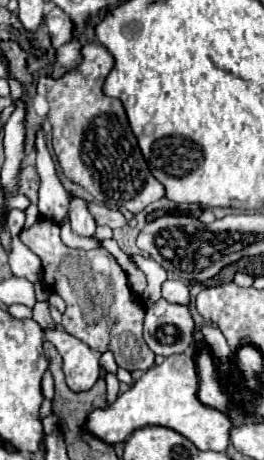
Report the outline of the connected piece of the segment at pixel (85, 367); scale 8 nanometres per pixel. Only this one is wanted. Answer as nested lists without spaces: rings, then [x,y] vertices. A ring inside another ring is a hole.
[[[49,327],[49,329],[43,329],[43,333],[45,333],[45,339],[51,341],[57,347],[59,355],[63,357],[67,387],[75,393],[89,391],[101,375],[99,355],[89,345],[85,345],[83,341],[79,341],[77,337],[61,329]]]

